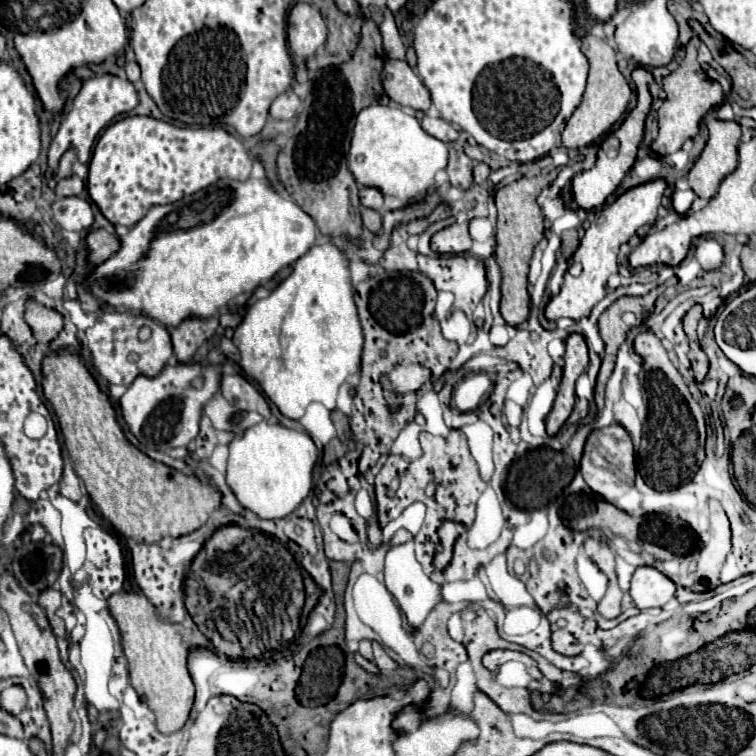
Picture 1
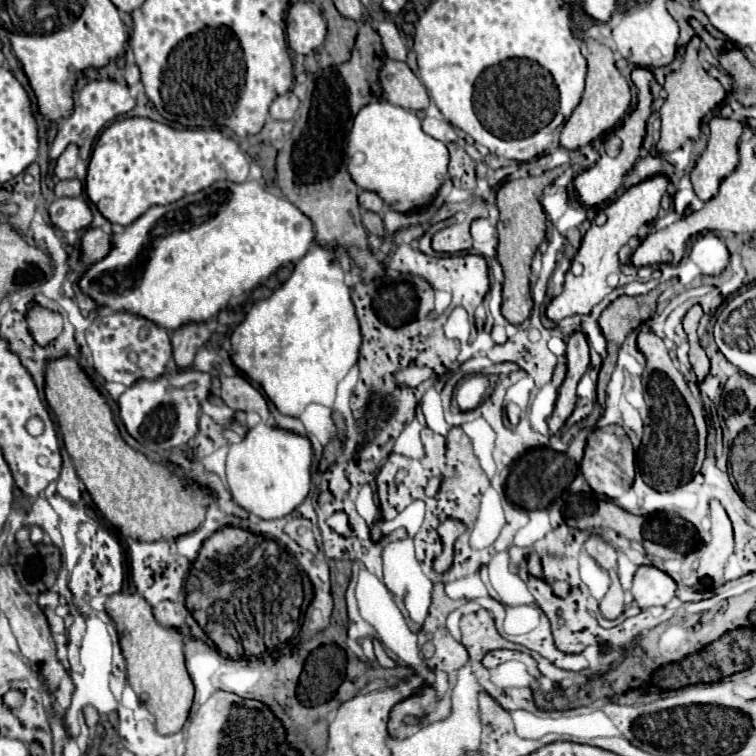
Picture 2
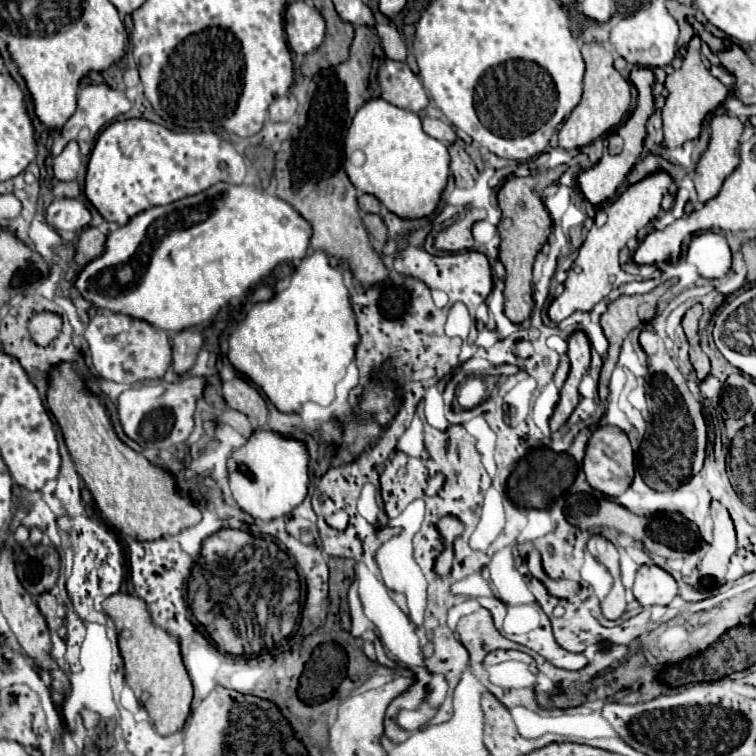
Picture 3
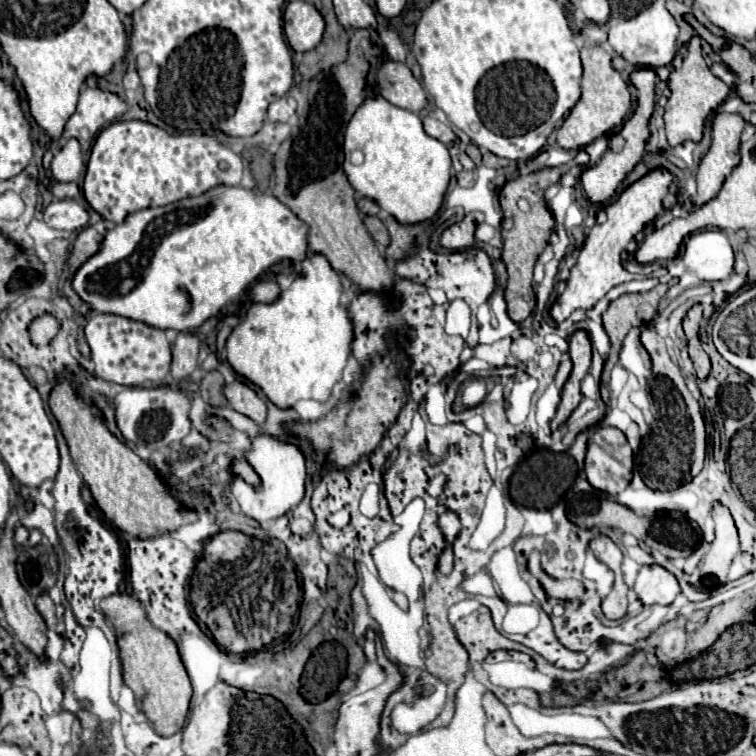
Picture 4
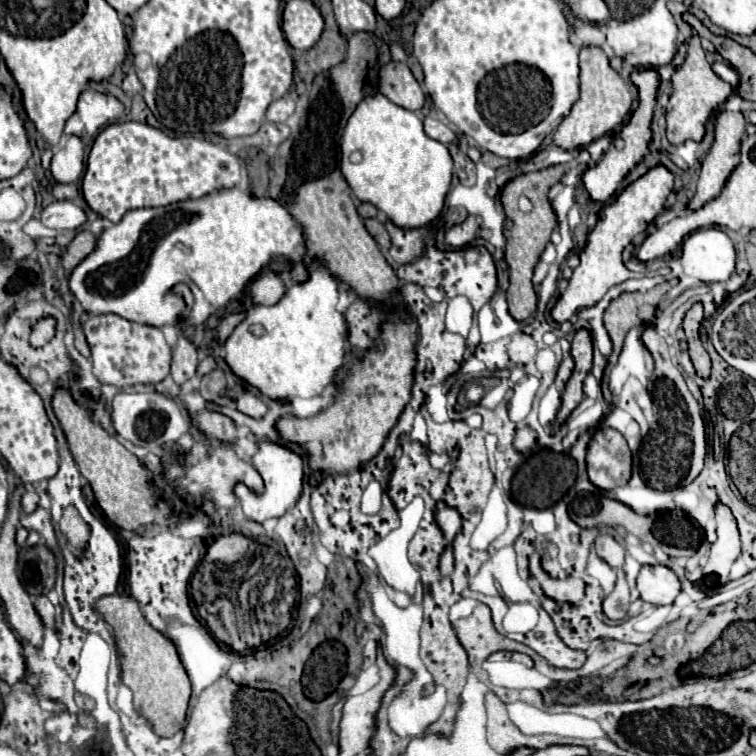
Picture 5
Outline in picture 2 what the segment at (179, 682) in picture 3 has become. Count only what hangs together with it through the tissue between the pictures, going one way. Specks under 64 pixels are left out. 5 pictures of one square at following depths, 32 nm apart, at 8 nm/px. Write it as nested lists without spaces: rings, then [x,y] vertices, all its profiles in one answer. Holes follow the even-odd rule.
[[[112,594],[104,608],[120,636],[128,684],[154,716],[156,730],[160,734],[178,732],[188,720],[194,698],[194,686],[184,666],[184,636],[172,628],[160,626],[152,616],[150,604],[138,594]]]

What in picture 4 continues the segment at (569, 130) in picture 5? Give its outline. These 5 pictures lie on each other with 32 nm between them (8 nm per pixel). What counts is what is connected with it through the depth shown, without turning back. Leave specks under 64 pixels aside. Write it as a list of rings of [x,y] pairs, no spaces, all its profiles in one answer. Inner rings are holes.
[[[584,46],[580,50],[580,58],[584,64],[582,72],[582,96],[572,108],[570,116],[564,120],[564,124],[556,132],[556,144],[560,148],[572,150],[572,148],[582,148],[602,134],[610,132],[612,128],[620,126],[624,116],[628,114],[632,106],[632,98],[628,92],[628,84],[622,80],[622,76],[612,68],[610,64],[610,54],[602,46]]]

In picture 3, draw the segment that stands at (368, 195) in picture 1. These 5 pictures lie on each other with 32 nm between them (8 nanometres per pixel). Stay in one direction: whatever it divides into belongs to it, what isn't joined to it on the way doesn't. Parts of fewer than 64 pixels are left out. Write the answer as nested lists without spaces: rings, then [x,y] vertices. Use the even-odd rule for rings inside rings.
[[[368,194],[358,196],[358,206],[370,214],[380,214],[380,210],[382,210],[382,204],[374,196],[368,196]]]

